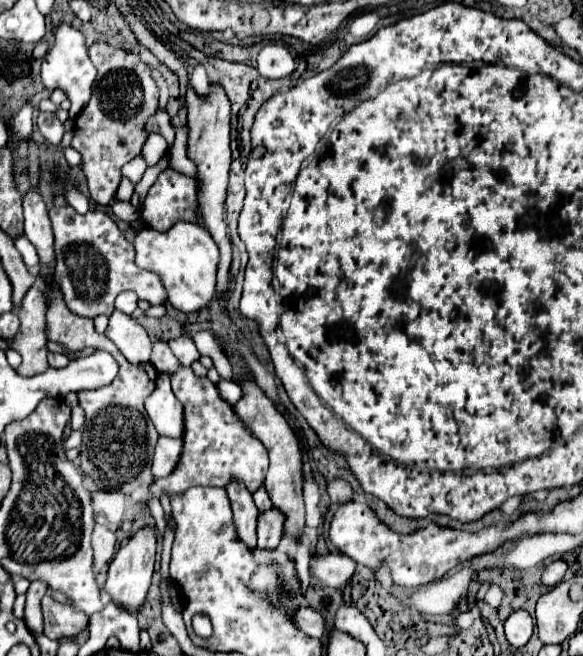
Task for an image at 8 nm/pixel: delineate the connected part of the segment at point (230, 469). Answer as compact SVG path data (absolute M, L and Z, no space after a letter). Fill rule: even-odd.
M157 339L153 343L151 364L158 372L171 373L173 393L185 409L185 445L181 459L169 477L151 485L151 495L159 497L163 491L169 495L183 493L193 485L225 487L231 479L241 479L253 493L265 481L269 467L269 457L263 443L259 443L259 439L253 437L247 427L243 427L239 417L233 413L233 407L223 401L223 397L217 393L217 387L207 377L195 375L191 367L181 365L181 361L173 357L167 339Z

